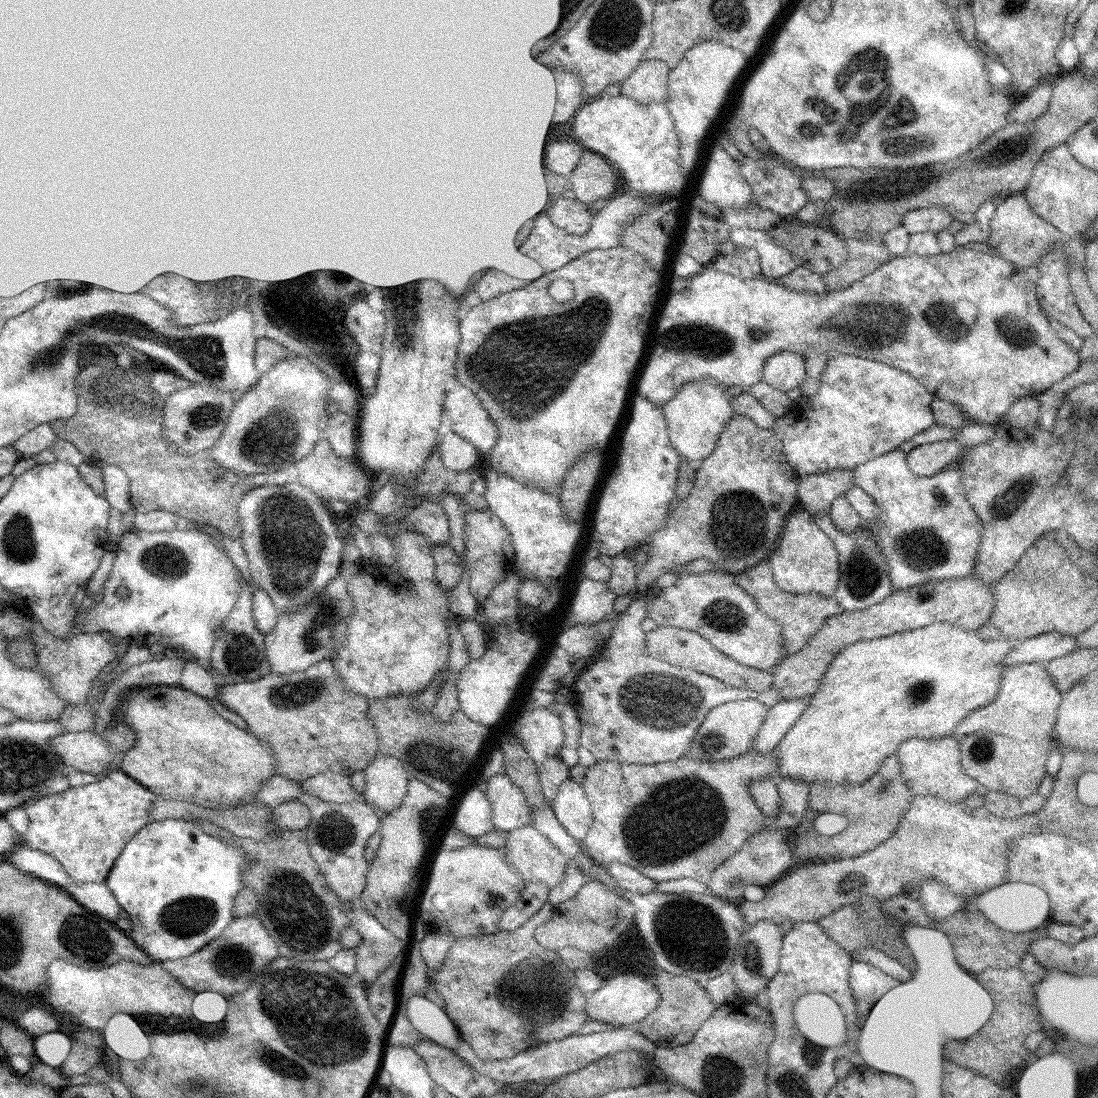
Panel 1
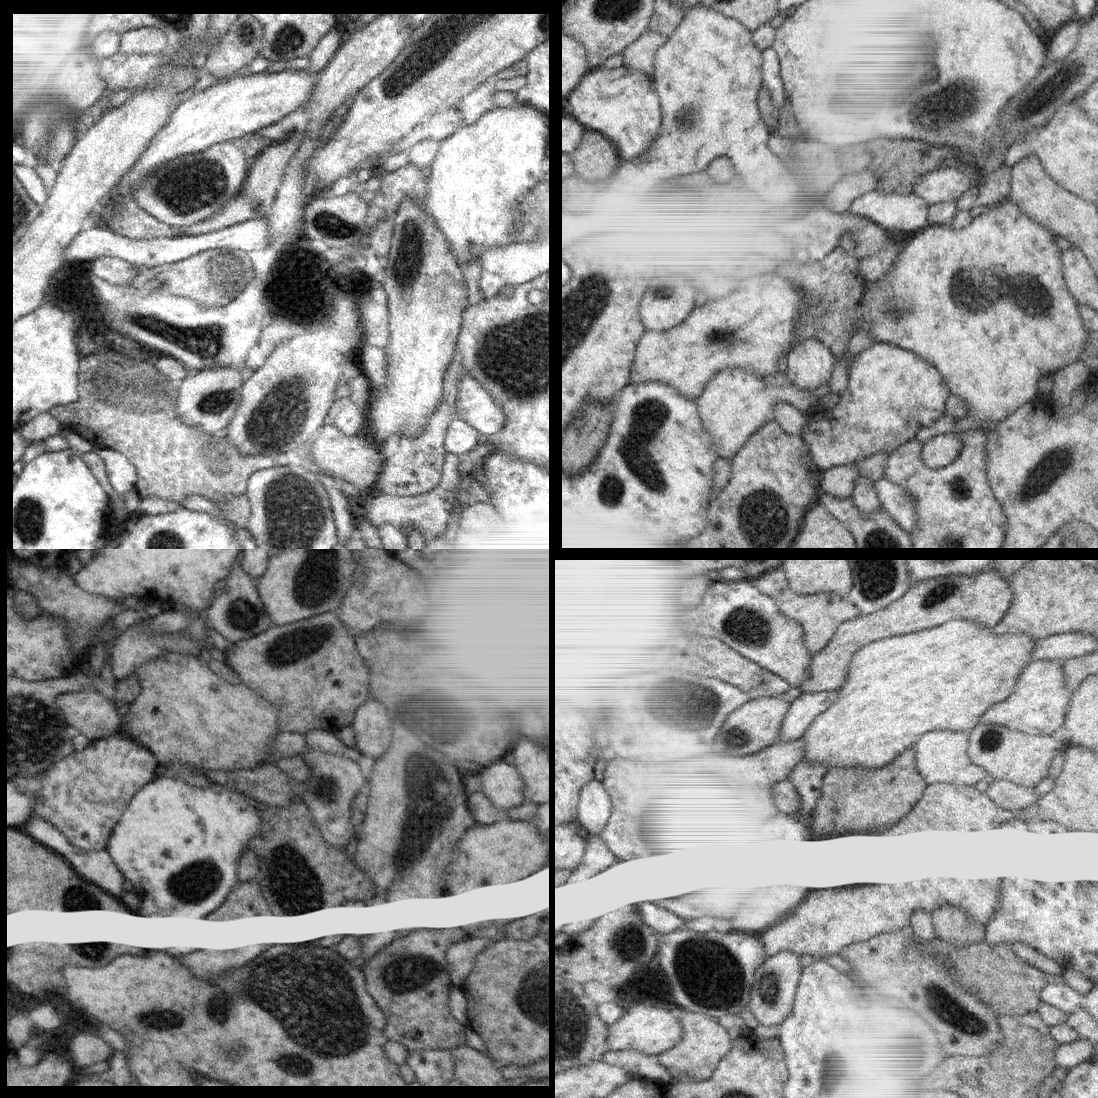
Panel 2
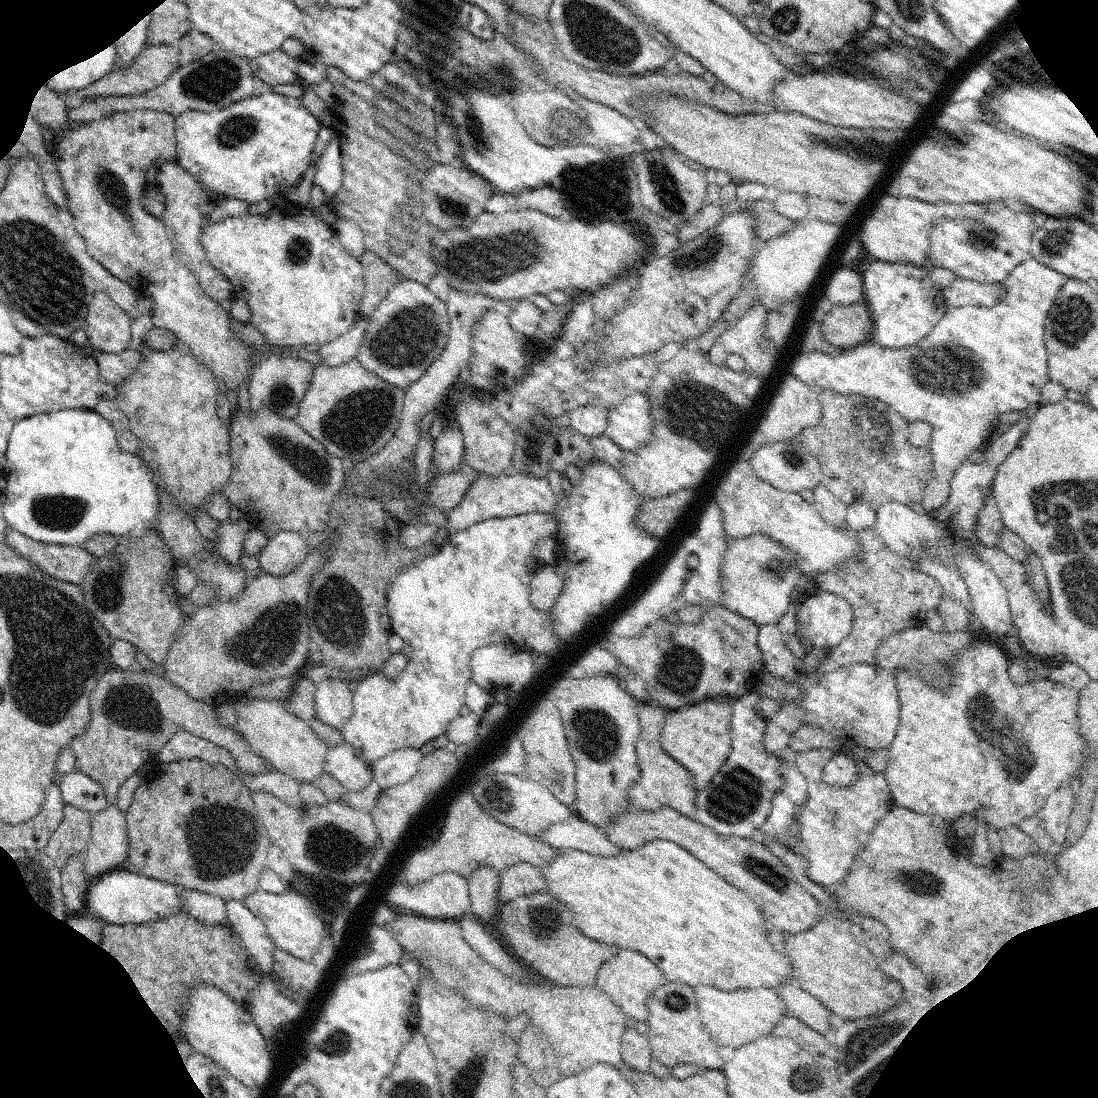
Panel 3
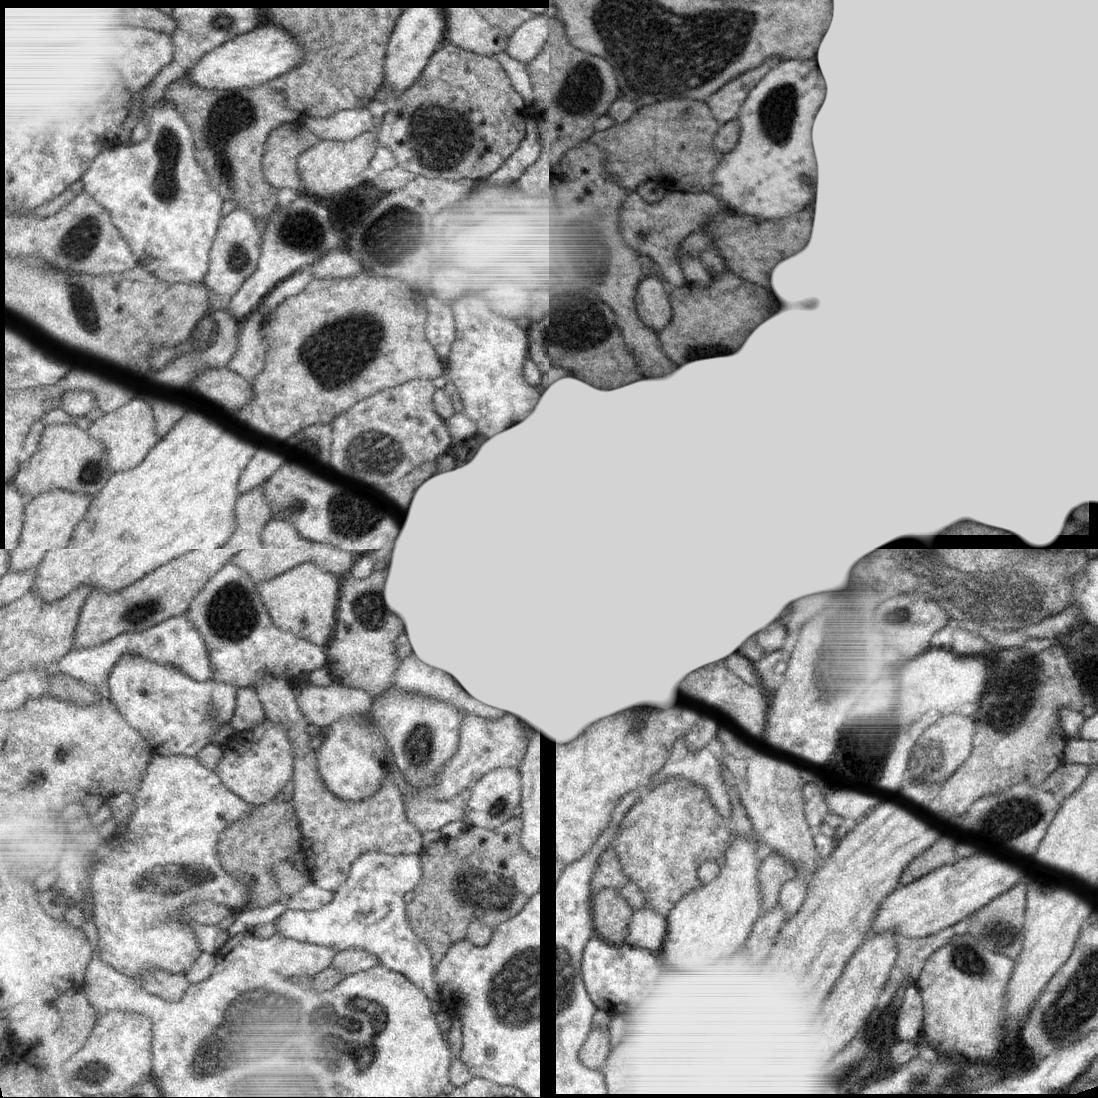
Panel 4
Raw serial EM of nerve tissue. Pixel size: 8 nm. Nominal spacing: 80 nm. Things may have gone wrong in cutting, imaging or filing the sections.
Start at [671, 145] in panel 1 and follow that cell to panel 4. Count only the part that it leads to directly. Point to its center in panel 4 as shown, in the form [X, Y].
[617, 978]

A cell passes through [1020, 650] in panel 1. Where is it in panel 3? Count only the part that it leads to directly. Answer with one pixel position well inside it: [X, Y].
[806, 1009]

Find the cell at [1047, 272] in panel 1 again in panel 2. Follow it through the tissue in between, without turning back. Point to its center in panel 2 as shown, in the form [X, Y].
[1082, 279]

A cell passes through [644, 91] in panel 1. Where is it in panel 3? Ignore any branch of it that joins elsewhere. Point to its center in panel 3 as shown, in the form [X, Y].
[965, 293]

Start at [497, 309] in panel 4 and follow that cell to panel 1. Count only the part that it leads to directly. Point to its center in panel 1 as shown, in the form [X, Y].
[471, 812]

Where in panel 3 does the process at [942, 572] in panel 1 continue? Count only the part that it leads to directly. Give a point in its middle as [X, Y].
[833, 826]

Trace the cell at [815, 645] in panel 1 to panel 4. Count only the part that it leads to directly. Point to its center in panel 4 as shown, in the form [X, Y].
[169, 590]

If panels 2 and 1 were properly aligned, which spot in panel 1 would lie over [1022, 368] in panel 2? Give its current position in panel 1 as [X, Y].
[1006, 388]

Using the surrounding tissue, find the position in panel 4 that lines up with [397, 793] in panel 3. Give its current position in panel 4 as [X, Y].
[418, 310]

